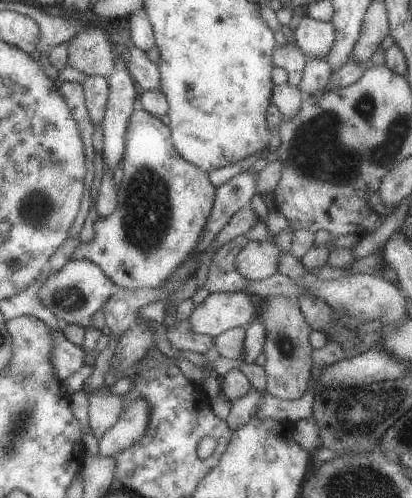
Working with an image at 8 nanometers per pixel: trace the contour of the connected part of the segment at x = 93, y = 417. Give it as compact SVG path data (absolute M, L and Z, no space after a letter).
M110 387L94 391L88 401L88 423L90 431L98 441L105 432L115 425L119 416L124 411L123 398L109 393Z

